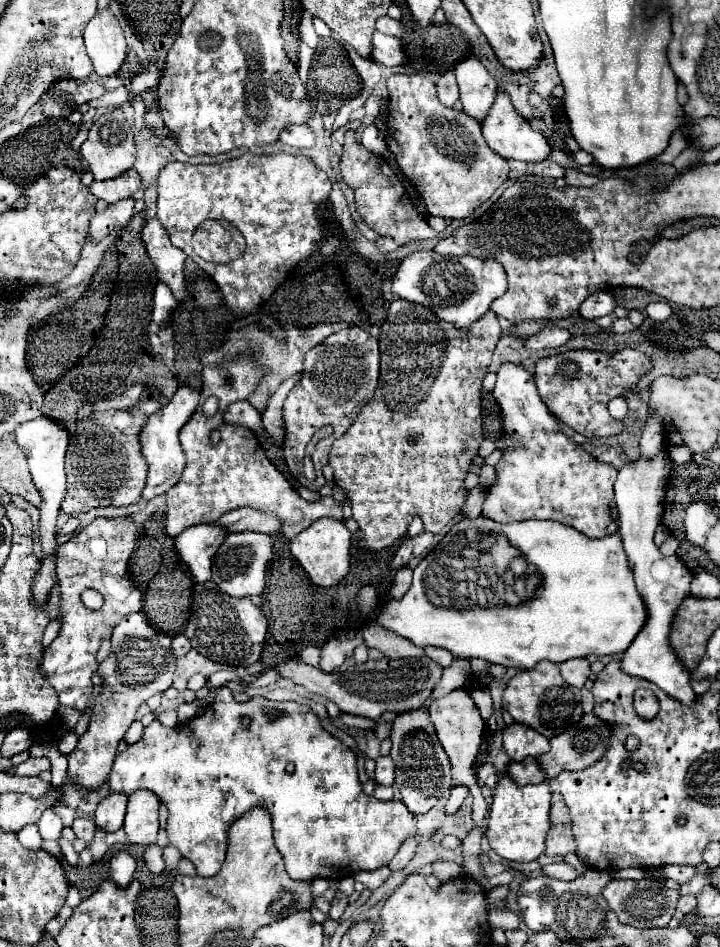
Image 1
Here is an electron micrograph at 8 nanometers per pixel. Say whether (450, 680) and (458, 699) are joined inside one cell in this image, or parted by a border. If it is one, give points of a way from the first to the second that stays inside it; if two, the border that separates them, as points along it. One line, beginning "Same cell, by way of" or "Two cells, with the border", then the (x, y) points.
Two cells, with the border (432, 699), (437, 699), (446, 696), (448, 693), (451, 693), (453, 690), (456, 690), (457, 688), (465, 687)

